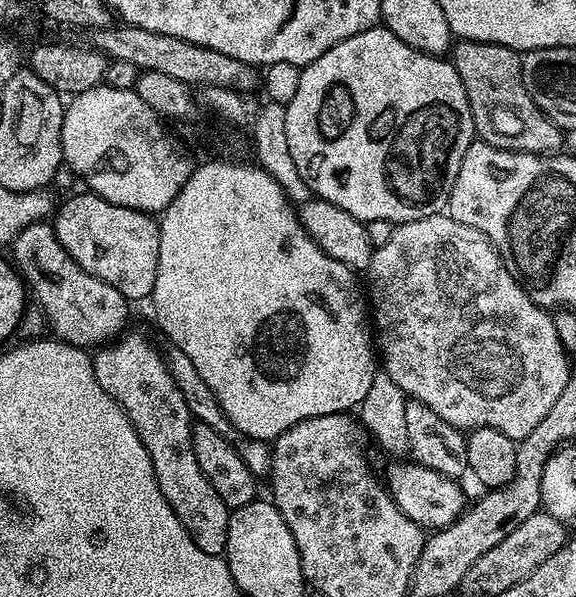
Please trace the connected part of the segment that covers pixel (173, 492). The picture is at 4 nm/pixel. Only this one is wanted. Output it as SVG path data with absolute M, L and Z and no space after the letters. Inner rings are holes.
M121 334L115 341L101 346L92 355L94 377L98 377L98 385L102 385L102 389L106 389L106 393L110 393L110 397L114 397L117 405L124 410L126 417L134 425L142 445L146 445L146 453L150 453L150 461L158 477L162 497L166 497L170 509L174 509L178 521L182 521L186 533L190 533L194 545L198 545L198 549L202 549L202 553L207 555L223 556L228 536L230 509L222 501L222 497L214 493L214 485L206 481L206 473L198 469L198 460L194 457L192 444L194 420L188 408L188 402L182 397L174 377L170 375L170 369L162 351L159 351L146 336L128 334Z

